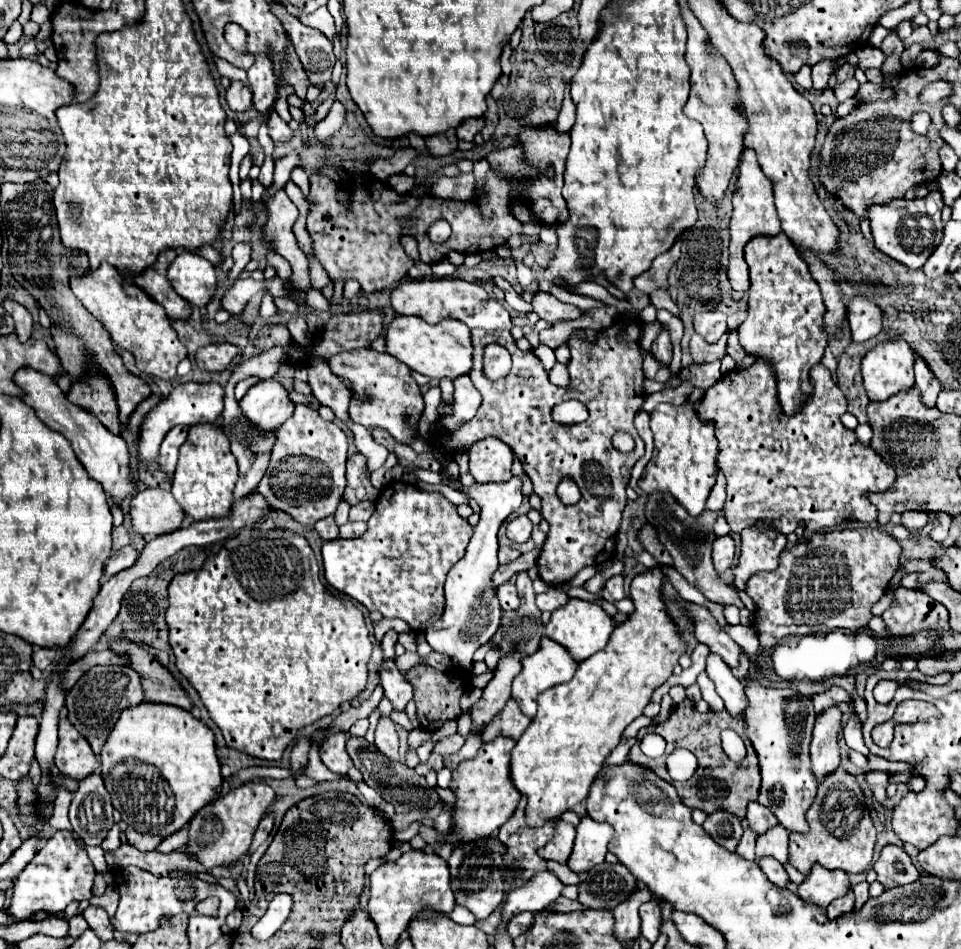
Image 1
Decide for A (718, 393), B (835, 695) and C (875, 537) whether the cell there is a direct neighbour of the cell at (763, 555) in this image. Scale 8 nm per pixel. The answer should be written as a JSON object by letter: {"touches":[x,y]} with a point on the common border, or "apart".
{"A":{"touches":[763,527]},"B":"apart","C":{"touches":[765,570]}}

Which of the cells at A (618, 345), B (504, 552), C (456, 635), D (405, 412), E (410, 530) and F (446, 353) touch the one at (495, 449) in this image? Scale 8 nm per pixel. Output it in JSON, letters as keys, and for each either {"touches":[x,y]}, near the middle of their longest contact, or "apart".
{"A":{"touches":[495,438]},"B":"apart","C":{"touches":[494,483]},"D":"apart","E":"apart","F":"apart"}

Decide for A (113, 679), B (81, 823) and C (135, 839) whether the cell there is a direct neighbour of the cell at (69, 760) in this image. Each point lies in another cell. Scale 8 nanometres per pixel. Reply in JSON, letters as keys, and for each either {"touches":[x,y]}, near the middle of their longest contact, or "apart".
{"A":{"touches":[83,737]},"B":{"touches":[85,777]},"C":"apart"}

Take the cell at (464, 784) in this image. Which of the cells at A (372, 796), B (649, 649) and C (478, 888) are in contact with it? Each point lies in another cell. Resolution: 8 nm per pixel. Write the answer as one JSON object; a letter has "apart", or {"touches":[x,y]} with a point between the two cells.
{"A":"apart","B":{"touches":[509,773]},"C":{"touches":[479,839]}}

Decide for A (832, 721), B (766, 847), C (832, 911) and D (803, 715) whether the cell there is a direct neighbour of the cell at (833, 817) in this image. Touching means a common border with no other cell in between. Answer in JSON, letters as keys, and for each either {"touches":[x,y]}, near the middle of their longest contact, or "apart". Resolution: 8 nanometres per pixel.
{"A":{"touches":[827,775]},"B":{"touches":[788,847]},"C":"apart","D":{"touches":[805,815]}}

